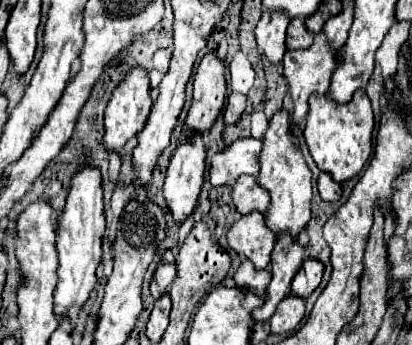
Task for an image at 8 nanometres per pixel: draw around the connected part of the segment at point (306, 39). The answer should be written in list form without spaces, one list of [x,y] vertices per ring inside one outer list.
[[[294,18],[288,26],[286,32],[286,48],[288,50],[296,50],[296,48],[308,48],[314,40],[314,34],[310,30],[306,30],[304,20],[302,18]]]

